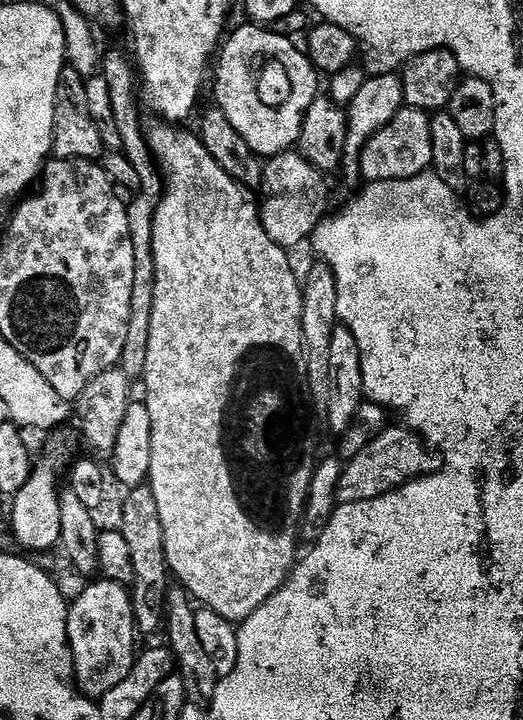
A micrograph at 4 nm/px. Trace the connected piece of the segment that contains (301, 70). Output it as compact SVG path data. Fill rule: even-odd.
M251 22L245 23L245 28L240 28L232 37L223 41L222 47L218 52L218 59L214 64L214 72L216 68L216 100L214 100L215 107L222 110L228 118L230 118L230 126L234 126L234 130L238 130L238 134L242 134L242 138L246 138L246 146L250 146L250 150L256 153L261 158L269 156L277 156L280 152L287 152L297 147L300 139L300 131L302 130L302 122L304 121L304 111L316 101L318 89L316 89L316 79L318 73L316 67L308 59L303 51L300 52L287 40L284 36L279 36L276 30L269 30L264 26L257 26Z

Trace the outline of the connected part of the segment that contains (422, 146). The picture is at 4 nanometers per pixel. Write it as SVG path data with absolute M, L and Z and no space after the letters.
M401 108L378 134L374 134L366 142L360 155L360 176L365 181L374 180L405 180L432 168L431 126L432 116L429 113L409 108Z

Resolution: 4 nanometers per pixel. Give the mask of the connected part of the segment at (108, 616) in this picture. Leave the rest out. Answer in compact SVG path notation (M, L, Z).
M96 578L68 605L68 641L76 671L76 687L94 701L110 694L134 666L138 655L138 629L131 591L125 585Z

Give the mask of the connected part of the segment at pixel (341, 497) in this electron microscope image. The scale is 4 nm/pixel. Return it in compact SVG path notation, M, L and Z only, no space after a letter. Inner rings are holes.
M386 427L356 457L344 464L342 482L338 482L336 495L340 504L357 504L378 498L387 492L396 491L412 480L420 479L421 476L429 476L434 471L433 453L428 445L411 428L399 427Z

